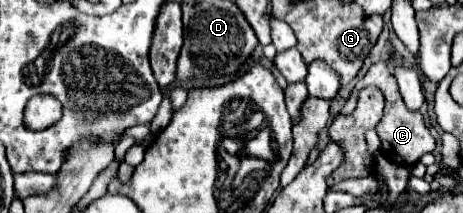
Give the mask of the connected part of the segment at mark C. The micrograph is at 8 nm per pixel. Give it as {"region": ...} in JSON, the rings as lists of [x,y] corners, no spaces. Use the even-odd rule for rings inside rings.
{"region":[[[374,65],[374,67],[368,69],[368,73],[356,83],[352,95],[348,97],[346,105],[342,107],[342,115],[348,115],[350,111],[354,111],[356,101],[358,101],[358,91],[364,89],[364,87],[368,87],[368,85],[376,85],[376,87],[382,91],[384,99],[386,99],[386,103],[384,103],[384,115],[382,115],[380,123],[376,125],[376,133],[378,133],[380,139],[382,139],[382,155],[388,157],[390,161],[398,163],[398,165],[412,167],[412,165],[416,165],[416,163],[420,161],[420,157],[422,157],[424,153],[432,153],[434,147],[436,147],[436,141],[434,141],[434,137],[430,135],[430,129],[426,127],[426,123],[424,123],[424,119],[422,119],[422,115],[420,115],[418,111],[406,109],[402,97],[400,97],[400,91],[398,91],[396,77],[392,77],[392,73],[388,71],[386,65],[378,65],[378,67]]]}

